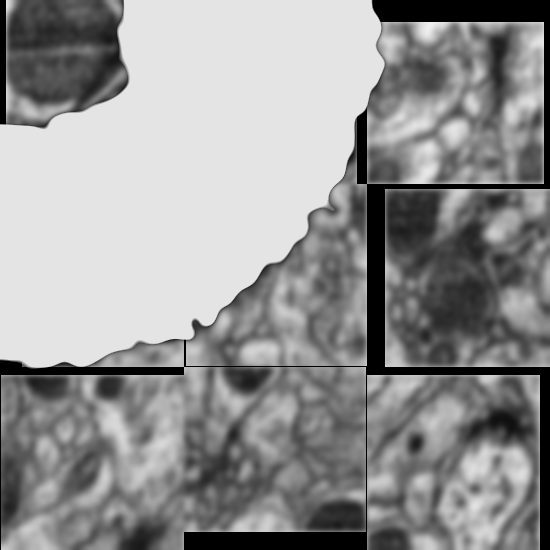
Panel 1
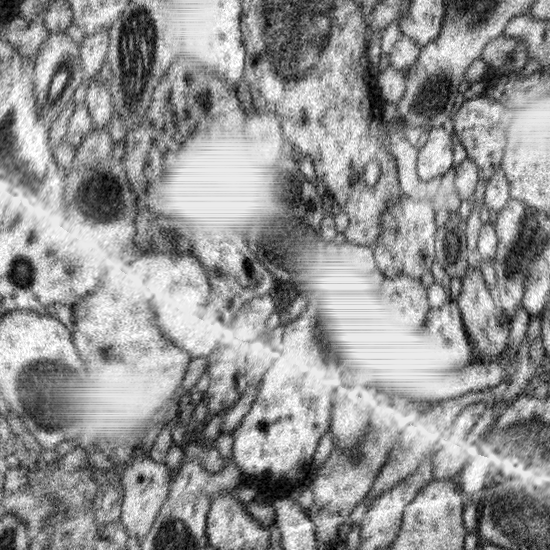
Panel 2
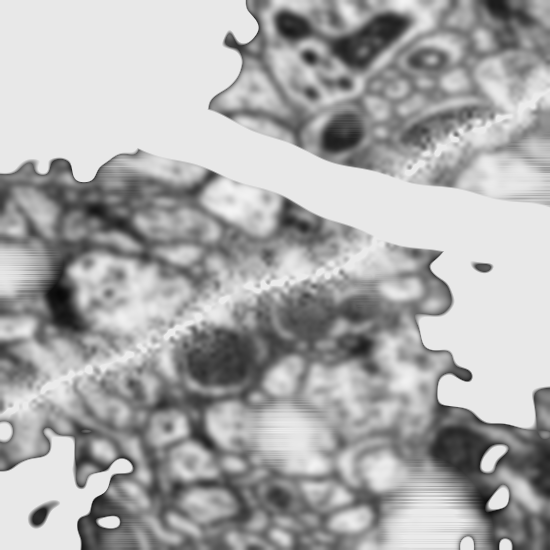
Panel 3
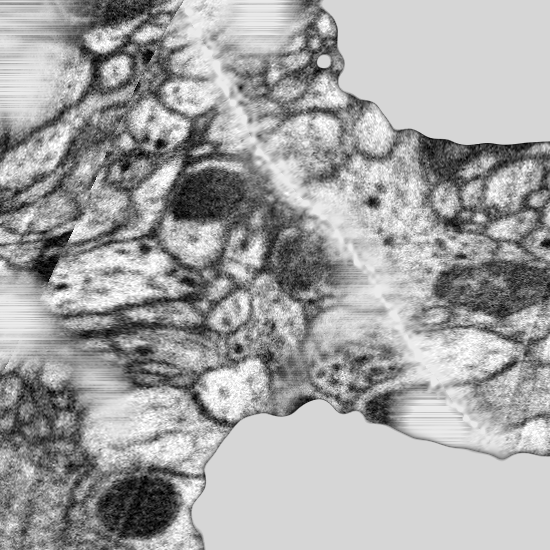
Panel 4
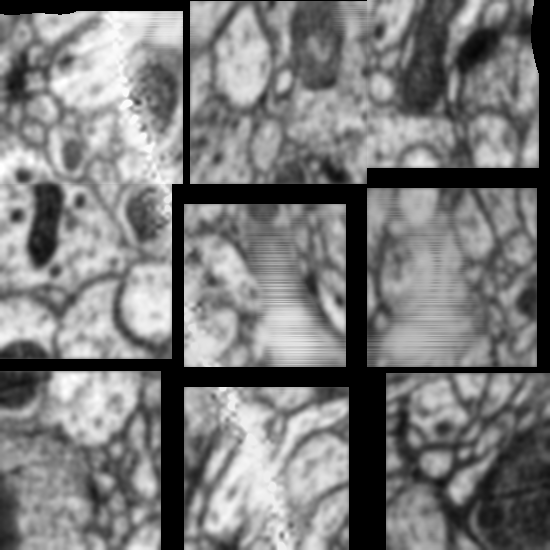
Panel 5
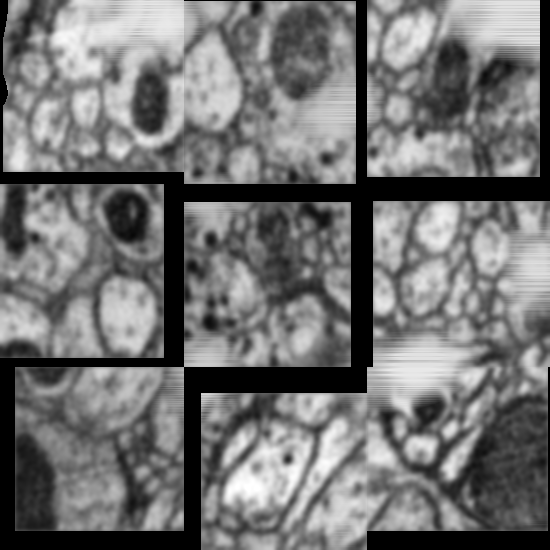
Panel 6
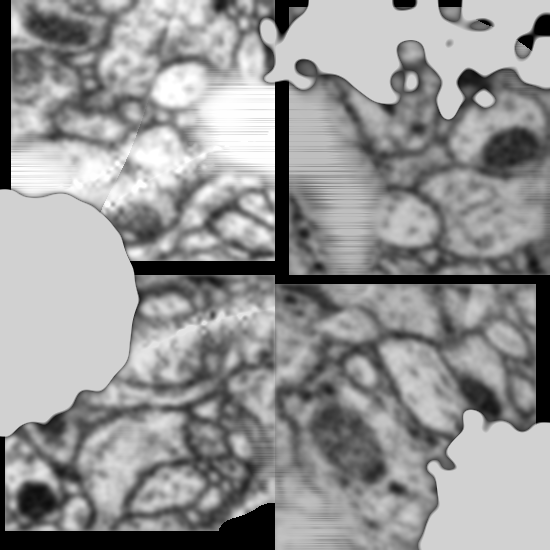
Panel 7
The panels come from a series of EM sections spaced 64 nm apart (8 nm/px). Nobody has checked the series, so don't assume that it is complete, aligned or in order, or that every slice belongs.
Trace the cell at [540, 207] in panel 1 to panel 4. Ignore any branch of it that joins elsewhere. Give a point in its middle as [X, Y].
[176, 311]

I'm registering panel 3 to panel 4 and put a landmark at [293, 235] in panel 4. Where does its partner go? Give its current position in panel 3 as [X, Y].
[289, 331]

